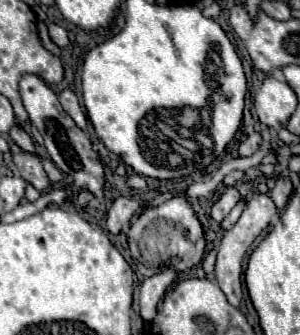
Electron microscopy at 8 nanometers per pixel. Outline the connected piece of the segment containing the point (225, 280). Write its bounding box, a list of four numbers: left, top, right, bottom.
[215,193,277,307]

